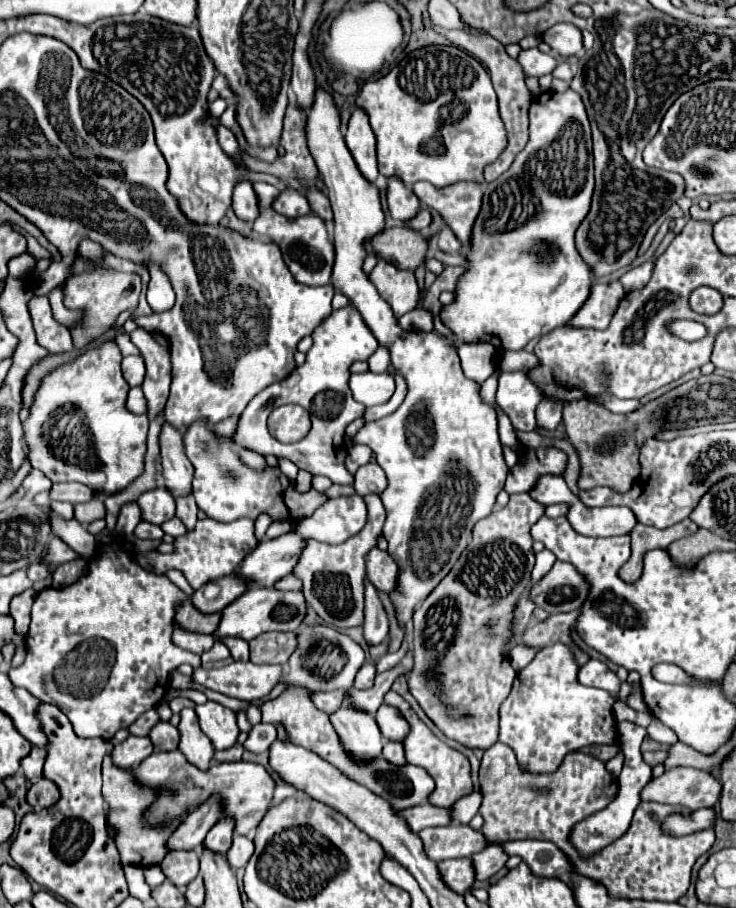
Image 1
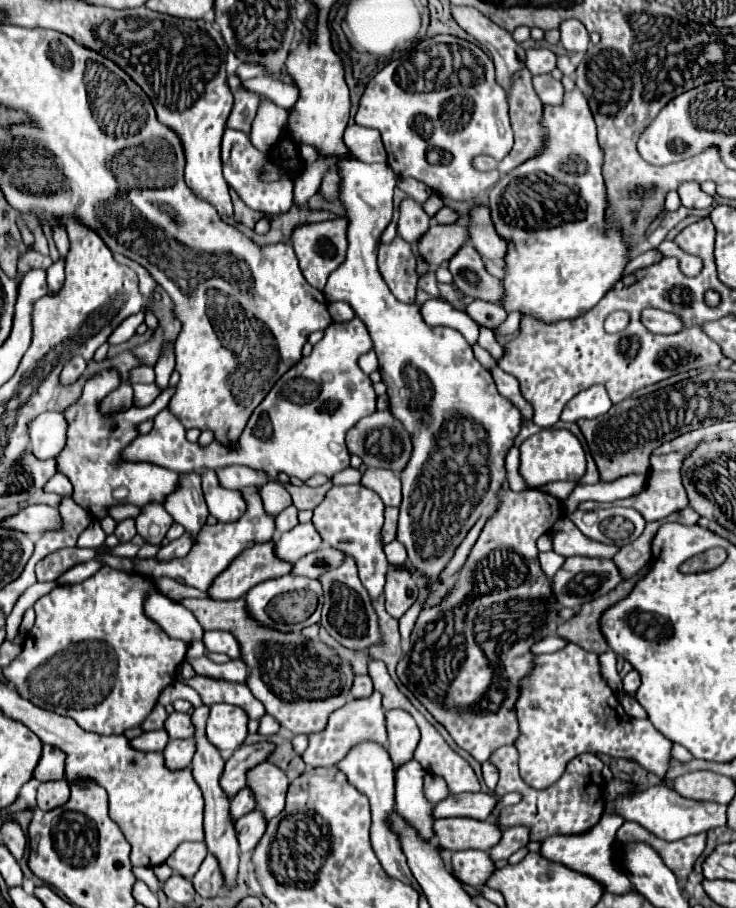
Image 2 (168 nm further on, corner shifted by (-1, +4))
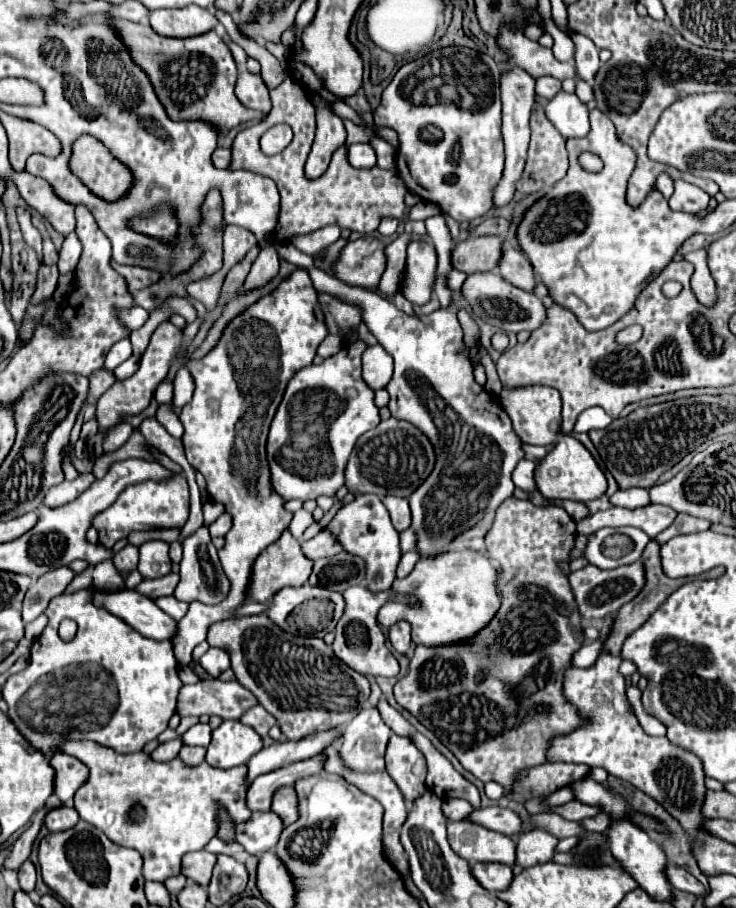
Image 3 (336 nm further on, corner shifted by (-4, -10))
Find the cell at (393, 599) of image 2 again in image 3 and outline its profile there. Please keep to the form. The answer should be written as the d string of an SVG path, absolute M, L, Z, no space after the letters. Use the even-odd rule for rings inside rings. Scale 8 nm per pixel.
M397 621L395 625L391 625L389 629L389 639L393 643L393 647L399 653L409 653L409 641L411 641L411 627L407 621Z

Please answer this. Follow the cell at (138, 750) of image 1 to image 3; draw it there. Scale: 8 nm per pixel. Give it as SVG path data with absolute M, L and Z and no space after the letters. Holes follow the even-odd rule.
M179 737L173 739L173 741L161 743L161 745L151 753L151 759L155 759L155 761L171 761L171 759L177 757L177 753L179 753L181 747L183 747L183 743L181 743Z

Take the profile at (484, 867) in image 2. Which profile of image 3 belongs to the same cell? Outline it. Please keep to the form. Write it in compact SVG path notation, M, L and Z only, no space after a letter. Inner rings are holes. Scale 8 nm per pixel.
M475 863L471 865L471 873L487 891L505 891L513 879L511 867L501 863Z

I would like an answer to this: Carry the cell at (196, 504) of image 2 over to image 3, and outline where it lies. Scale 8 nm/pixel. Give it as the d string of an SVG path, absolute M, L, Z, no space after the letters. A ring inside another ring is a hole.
M201 525L195 533L183 539L183 559L179 573L181 573L181 581L173 593L179 601L191 603L193 599L201 599L203 603L219 603L221 599L225 599L225 591L229 591L229 581L221 569L217 549L211 543L207 525Z

